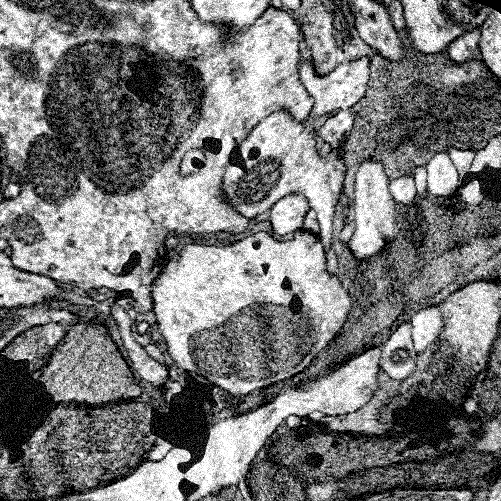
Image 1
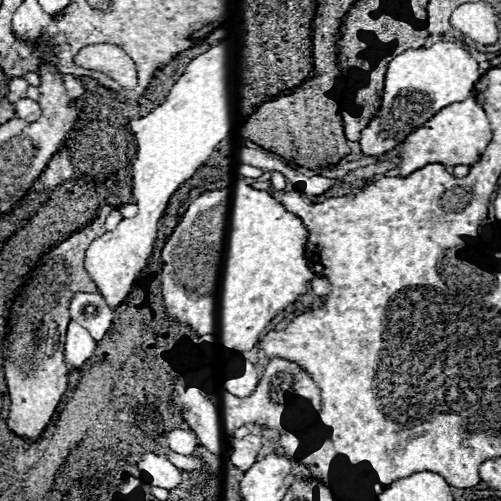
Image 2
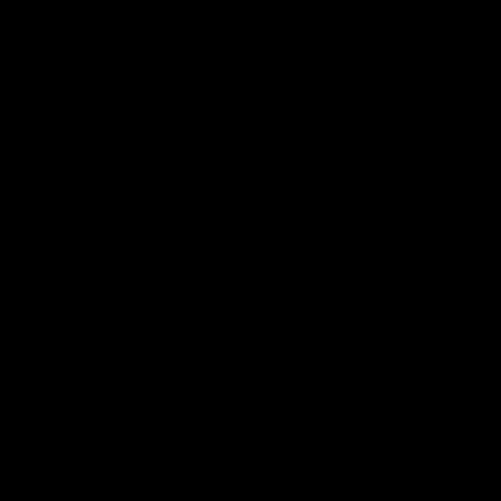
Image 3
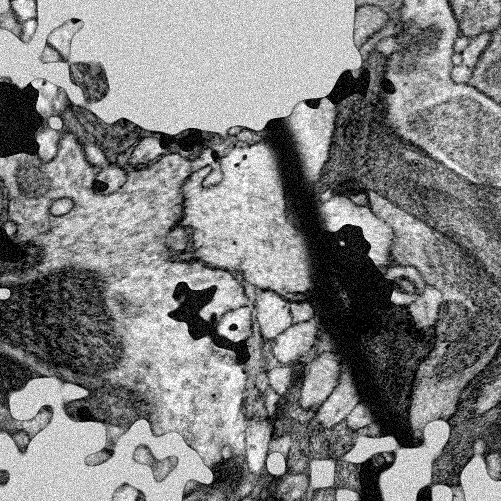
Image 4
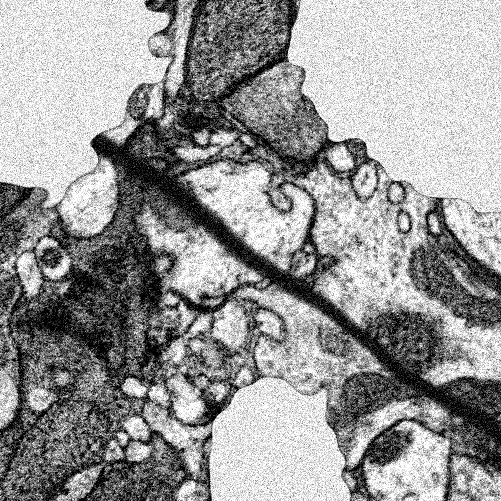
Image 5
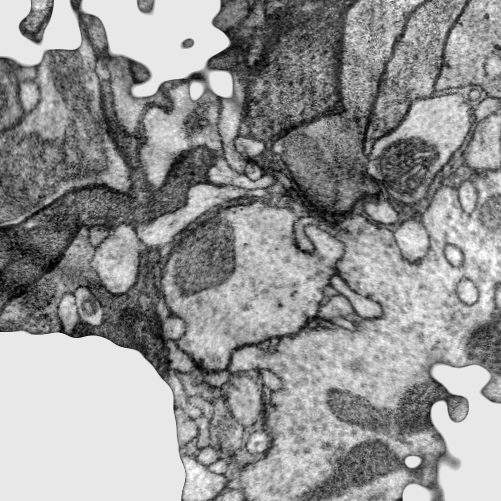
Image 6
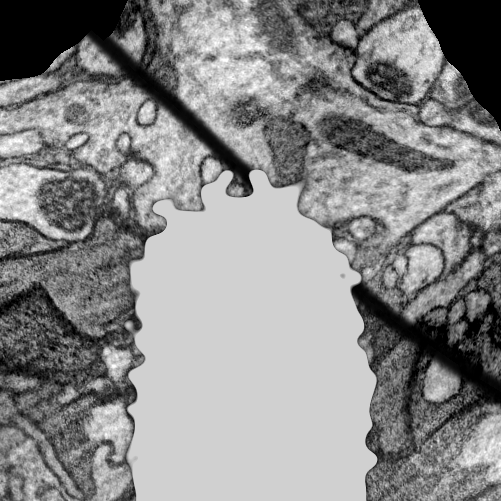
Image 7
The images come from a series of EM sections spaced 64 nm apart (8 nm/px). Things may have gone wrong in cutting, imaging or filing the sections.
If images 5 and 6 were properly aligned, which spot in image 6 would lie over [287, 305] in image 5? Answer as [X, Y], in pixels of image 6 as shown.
[293, 368]

